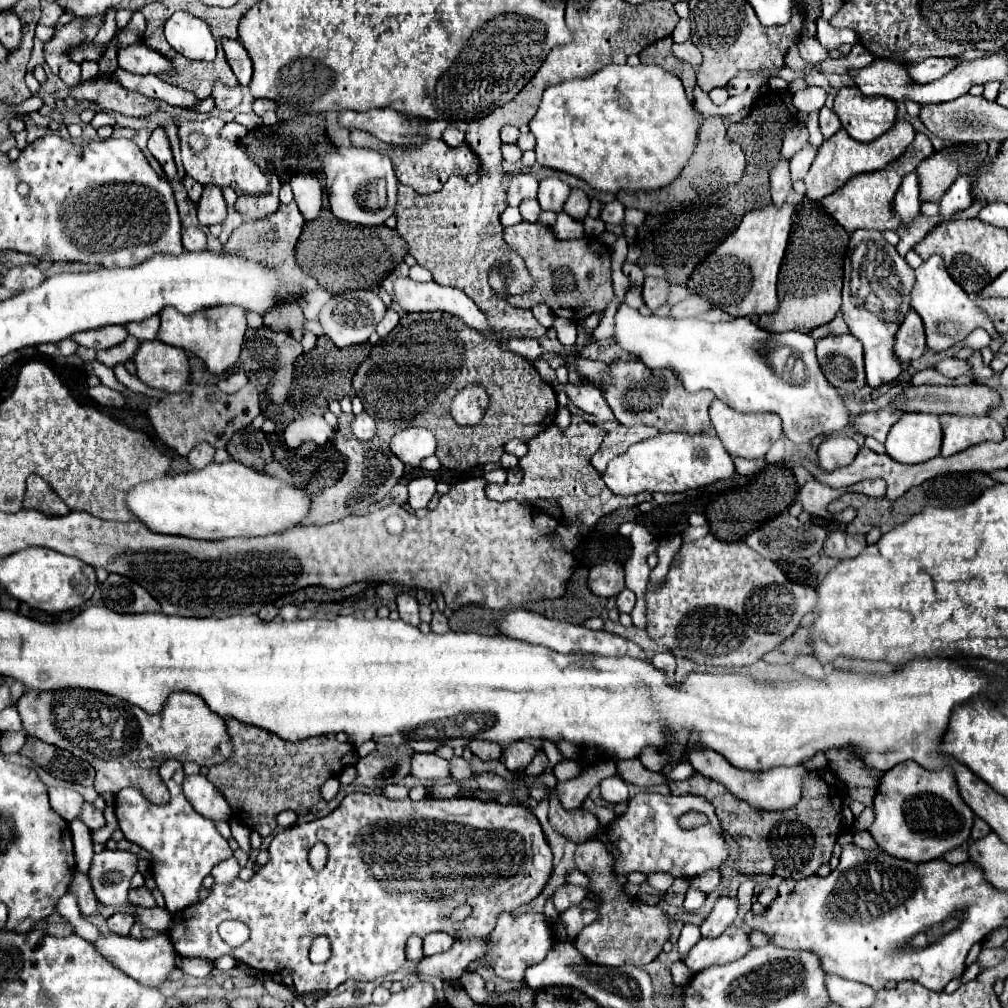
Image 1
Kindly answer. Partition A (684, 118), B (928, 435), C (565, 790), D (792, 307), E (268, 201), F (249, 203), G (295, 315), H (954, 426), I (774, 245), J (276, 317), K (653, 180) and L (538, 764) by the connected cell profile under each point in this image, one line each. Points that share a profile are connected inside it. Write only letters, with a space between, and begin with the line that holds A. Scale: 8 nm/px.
A K
B
C
D
E F
G J
H
I
L

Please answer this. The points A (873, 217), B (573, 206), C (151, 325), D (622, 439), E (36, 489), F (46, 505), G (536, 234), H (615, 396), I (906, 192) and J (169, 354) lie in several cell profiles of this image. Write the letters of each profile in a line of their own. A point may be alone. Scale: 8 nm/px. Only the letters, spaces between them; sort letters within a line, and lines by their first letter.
A
B
C
D
E F
G
H
I
J

